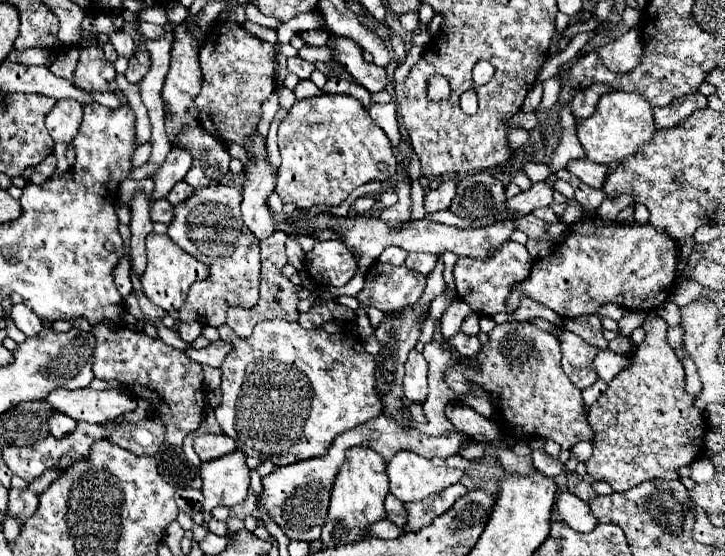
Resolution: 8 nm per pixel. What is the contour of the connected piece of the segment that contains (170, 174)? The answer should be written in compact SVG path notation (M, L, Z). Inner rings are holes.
M173 147L171 153L167 155L165 163L161 165L161 169L157 171L157 175L153 179L155 181L153 199L165 197L171 191L171 187L185 177L185 173L189 171L191 163L193 163L193 157L191 157L191 153L187 149Z

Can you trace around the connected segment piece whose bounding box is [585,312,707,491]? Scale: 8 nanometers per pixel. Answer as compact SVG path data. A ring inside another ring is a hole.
M648 312L645 318L646 320L642 325L642 328L646 332L645 340L629 353L627 367L609 383L607 391L597 399L597 403L591 407L591 411L589 411L589 415L587 415L587 421L589 421L589 425L591 425L593 433L595 433L595 439L593 439L593 455L591 455L591 459L585 463L585 465L587 465L587 475L589 475L591 479L595 479L595 481L605 481L605 483L609 483L609 485L613 487L613 491L627 491L627 489L631 489L631 487L635 487L635 485L639 485L639 483L643 483L643 481L651 481L651 479L659 479L659 477L661 477L661 479L679 479L679 469L691 465L693 461L697 461L697 459L703 455L703 437L705 437L705 433L707 433L705 411L699 409L699 407L695 407L697 397L685 391L685 371L683 371L681 359L675 357L675 353L671 351L671 347L669 347L669 343L667 343L667 323L663 318L657 315L657 313Z

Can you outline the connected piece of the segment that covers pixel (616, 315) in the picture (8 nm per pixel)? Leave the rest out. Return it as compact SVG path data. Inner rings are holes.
M603 305L603 307L597 311L597 315L599 315L601 319L609 317L609 319L619 321L619 319L623 317L623 307L617 307L617 305Z

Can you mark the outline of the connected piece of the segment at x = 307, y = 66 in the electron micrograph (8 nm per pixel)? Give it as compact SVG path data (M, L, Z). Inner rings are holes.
M289 57L289 59L287 59L287 69L289 69L293 75L297 75L299 79L309 79L309 75L311 75L311 71L313 71L315 67L313 67L313 63L309 63L309 61L301 59L301 57Z

